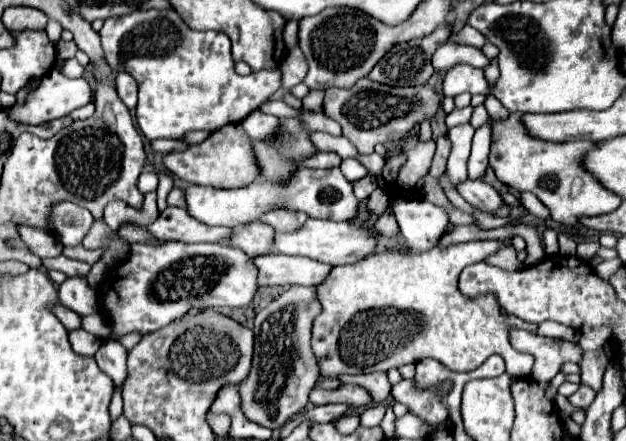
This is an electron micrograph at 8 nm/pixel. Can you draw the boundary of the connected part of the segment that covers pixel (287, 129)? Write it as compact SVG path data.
M304 112L304 120L282 120L282 130L280 130L280 138L274 144L262 144L262 142L254 142L254 152L258 158L258 164L262 168L262 176L264 180L270 182L280 182L286 180L290 174L296 172L296 162L312 156L316 150L312 148L310 140L308 140L308 132L328 132L328 134L340 134L340 124L336 124L332 118L328 118L324 112Z

